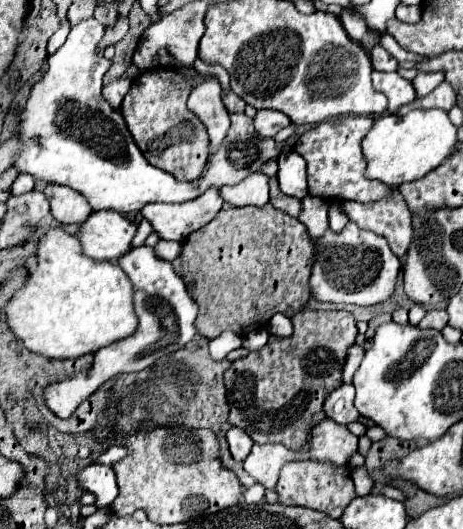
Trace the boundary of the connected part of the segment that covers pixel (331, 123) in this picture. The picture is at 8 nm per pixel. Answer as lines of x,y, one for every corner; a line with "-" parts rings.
339,116
329,118
307,132
303,132
295,144
295,152
299,152
307,162
307,184
309,194
323,198
325,202
339,200
355,200
355,202
377,202
393,192
393,186
381,184
379,180
371,180
365,176
365,156
361,150
361,142
365,134
373,128
371,116

